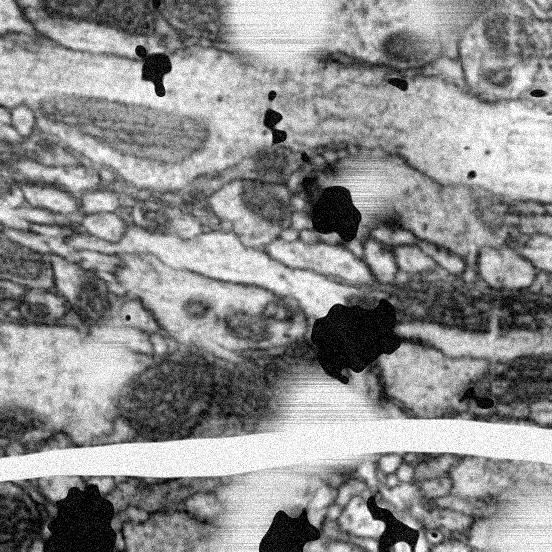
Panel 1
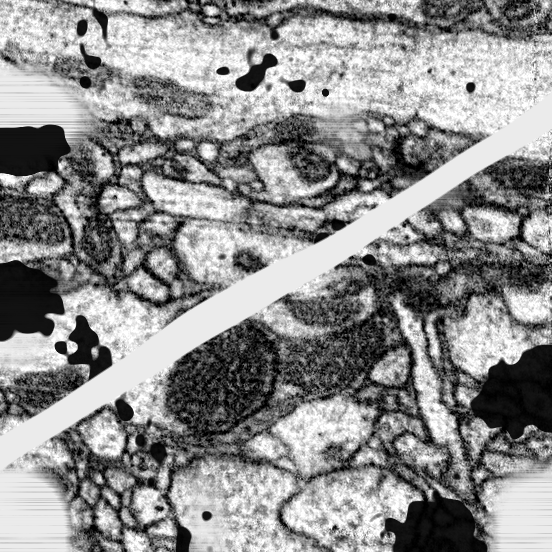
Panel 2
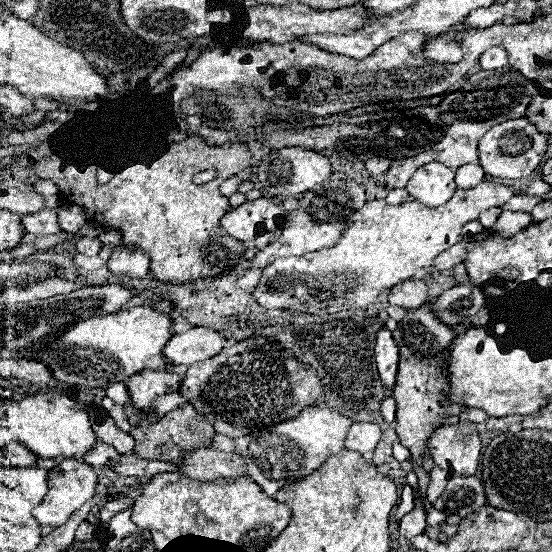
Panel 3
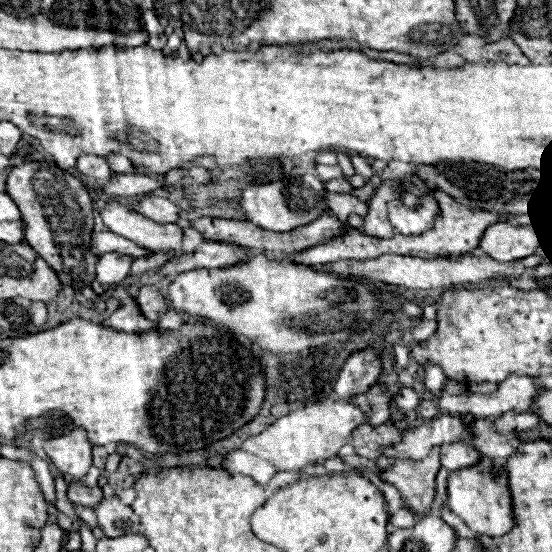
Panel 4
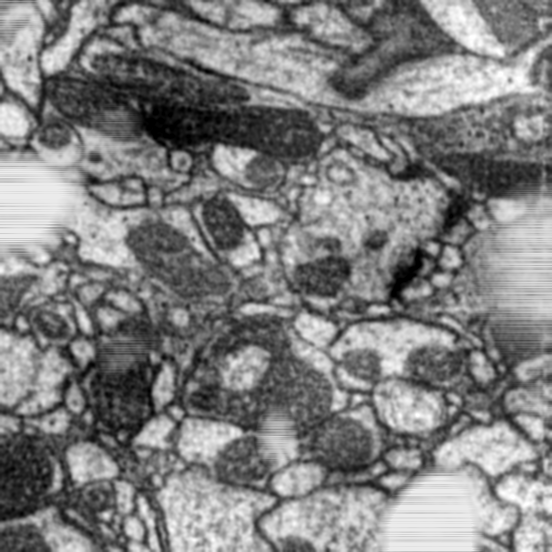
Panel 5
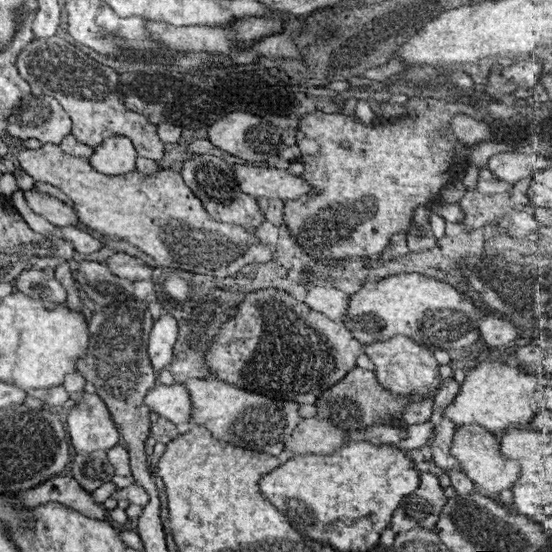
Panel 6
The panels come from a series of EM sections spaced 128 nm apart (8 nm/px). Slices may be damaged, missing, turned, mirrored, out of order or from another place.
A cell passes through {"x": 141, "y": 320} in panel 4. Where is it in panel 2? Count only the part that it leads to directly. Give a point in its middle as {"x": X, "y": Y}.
{"x": 141, "y": 282}

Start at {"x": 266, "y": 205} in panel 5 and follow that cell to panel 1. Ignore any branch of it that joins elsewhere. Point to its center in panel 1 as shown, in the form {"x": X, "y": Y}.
{"x": 329, "y": 260}

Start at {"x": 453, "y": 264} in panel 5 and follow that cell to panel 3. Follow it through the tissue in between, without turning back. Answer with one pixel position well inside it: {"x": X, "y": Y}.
{"x": 90, "y": 247}

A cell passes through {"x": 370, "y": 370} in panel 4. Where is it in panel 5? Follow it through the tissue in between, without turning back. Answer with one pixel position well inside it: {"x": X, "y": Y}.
{"x": 404, "y": 408}

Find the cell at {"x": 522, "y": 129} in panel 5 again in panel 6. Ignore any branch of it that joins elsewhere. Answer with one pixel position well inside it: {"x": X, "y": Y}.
{"x": 526, "y": 74}

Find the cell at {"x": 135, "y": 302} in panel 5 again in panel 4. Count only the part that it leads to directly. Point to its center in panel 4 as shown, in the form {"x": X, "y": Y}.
{"x": 153, "y": 307}

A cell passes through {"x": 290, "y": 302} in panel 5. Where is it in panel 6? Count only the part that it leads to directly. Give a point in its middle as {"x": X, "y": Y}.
{"x": 398, "y": 247}

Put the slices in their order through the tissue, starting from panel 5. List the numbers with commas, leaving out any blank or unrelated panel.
5, 6, 3, 1, 2, 4

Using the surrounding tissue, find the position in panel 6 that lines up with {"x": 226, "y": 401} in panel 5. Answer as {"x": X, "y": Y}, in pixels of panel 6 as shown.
{"x": 224, "y": 368}

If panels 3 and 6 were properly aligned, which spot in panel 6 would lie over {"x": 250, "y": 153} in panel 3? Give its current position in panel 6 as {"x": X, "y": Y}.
{"x": 293, "y": 119}

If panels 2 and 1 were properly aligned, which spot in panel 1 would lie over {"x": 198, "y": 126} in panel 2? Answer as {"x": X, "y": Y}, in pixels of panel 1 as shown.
{"x": 169, "y": 170}

